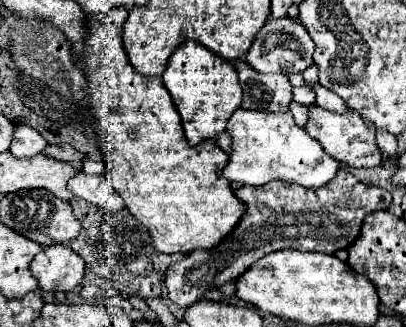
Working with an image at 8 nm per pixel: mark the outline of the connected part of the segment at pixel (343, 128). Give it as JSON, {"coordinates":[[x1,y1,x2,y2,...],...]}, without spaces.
{"coordinates":[[310,104,308,108,310,108,310,116,306,122,306,132,322,144,322,148,328,156,332,156,334,160,348,164,348,166,372,168,372,166,382,164,382,154,380,154,380,148,376,146,374,124,366,122,362,116,358,116,358,112,350,112,350,108,344,114,330,112,326,108,320,108,318,104]]}

